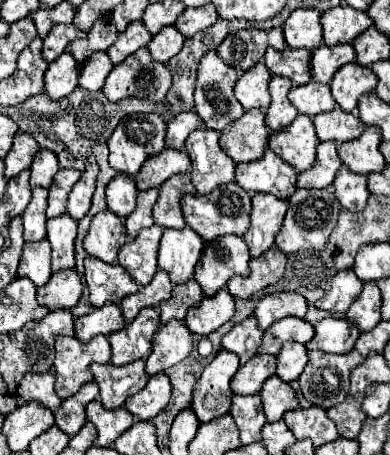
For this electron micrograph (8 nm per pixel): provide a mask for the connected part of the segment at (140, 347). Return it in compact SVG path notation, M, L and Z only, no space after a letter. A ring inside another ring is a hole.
M142 308L134 322L126 324L126 328L110 334L112 344L112 364L124 366L134 360L146 360L152 350L152 336L160 326L158 308Z

